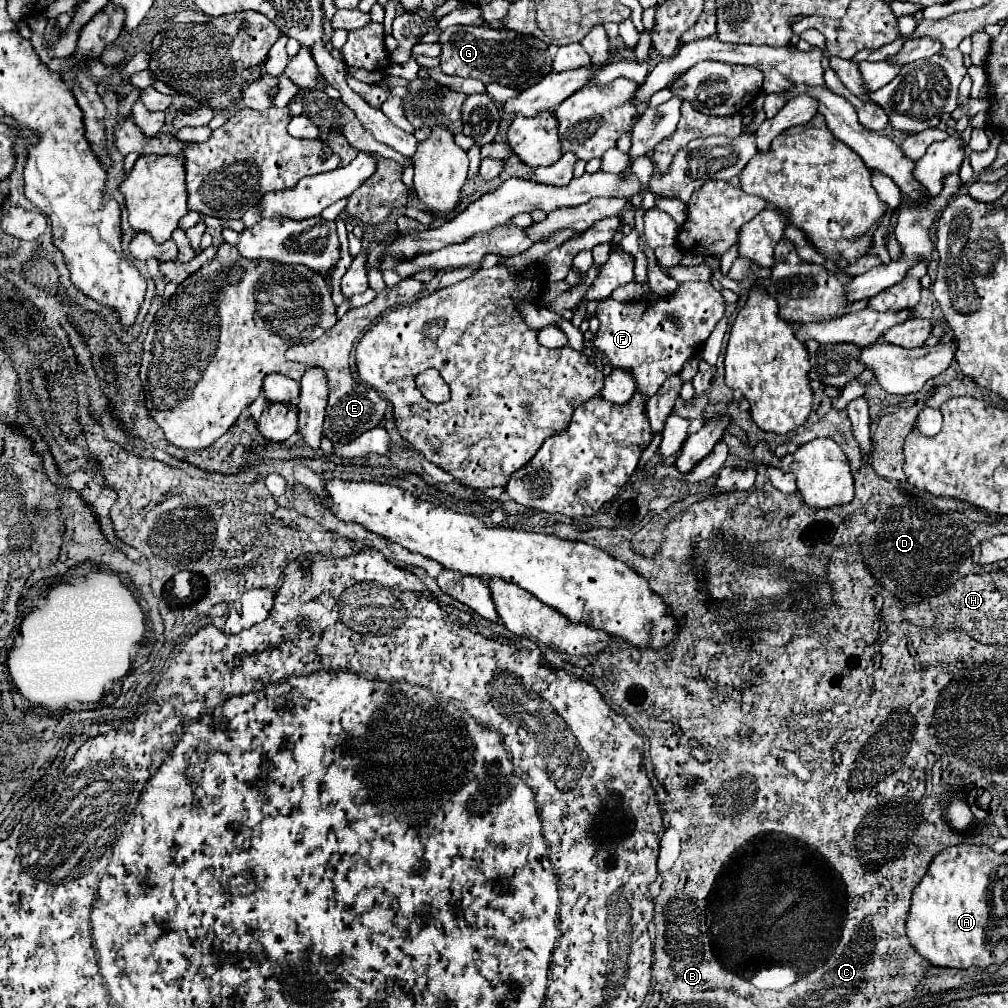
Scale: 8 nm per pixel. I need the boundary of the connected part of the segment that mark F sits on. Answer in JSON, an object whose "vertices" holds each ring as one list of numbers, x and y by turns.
{"vertices":[[710,281,680,283,678,289,674,291,674,295,658,299,658,301,642,299,642,301,622,303,622,301,614,301,612,297,606,297,606,299,598,301,596,317,600,319,600,329,594,335,592,345,598,347,600,351,604,351,604,355,608,357,608,365,612,365,612,369,628,371,636,381,636,393,640,393,648,399,662,387,662,383,668,377,682,371,684,363,696,353,696,349,712,333,716,323,724,317,724,311,726,311,726,301,724,301,722,293,712,287]]}

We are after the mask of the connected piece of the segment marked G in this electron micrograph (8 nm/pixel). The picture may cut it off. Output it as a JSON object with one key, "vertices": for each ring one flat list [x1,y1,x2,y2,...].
{"vertices":[[484,21,482,25,454,25,440,33,440,69,446,75,472,77,480,79,484,85,500,83,522,91,546,77,552,71,552,57,548,55,548,47,544,41,536,37,526,37,516,31,492,29]]}

